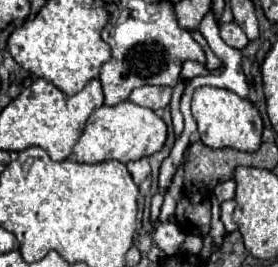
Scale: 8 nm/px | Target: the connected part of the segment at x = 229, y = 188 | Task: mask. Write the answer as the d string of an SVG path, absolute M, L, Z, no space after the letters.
M227 180L227 182L219 184L219 186L213 190L213 194L217 196L219 202L223 202L223 200L231 200L231 198L235 196L235 182L233 182L233 180Z

